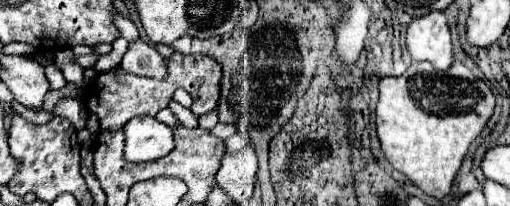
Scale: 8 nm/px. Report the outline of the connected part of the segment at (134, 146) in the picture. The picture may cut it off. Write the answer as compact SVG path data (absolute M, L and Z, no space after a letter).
M132 117L124 125L124 157L130 163L150 163L168 155L174 147L172 131L154 117Z

